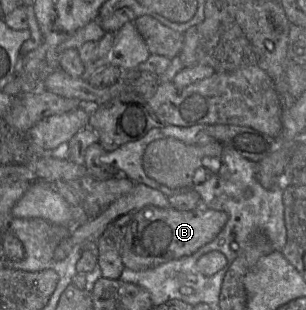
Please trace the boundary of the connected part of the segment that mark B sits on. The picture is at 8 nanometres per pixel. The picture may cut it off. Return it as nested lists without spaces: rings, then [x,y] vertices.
[[[146,206],[136,212],[122,227],[121,259],[123,265],[126,269],[140,271],[192,255],[211,242],[225,226],[227,220],[226,212],[202,206],[193,211]]]

